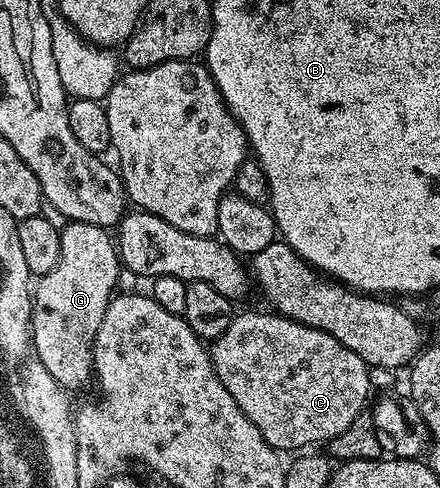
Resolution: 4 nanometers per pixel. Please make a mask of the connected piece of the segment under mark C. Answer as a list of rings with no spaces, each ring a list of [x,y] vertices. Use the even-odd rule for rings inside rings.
[[[271,310],[263,311],[233,315],[230,326],[226,326],[226,334],[219,336],[211,345],[212,365],[222,386],[230,390],[230,398],[234,398],[242,414],[246,414],[246,418],[258,426],[262,438],[266,438],[270,447],[304,450],[331,441],[342,434],[369,403],[368,364],[362,362],[354,350],[346,350],[338,338],[317,328],[287,320]]]

